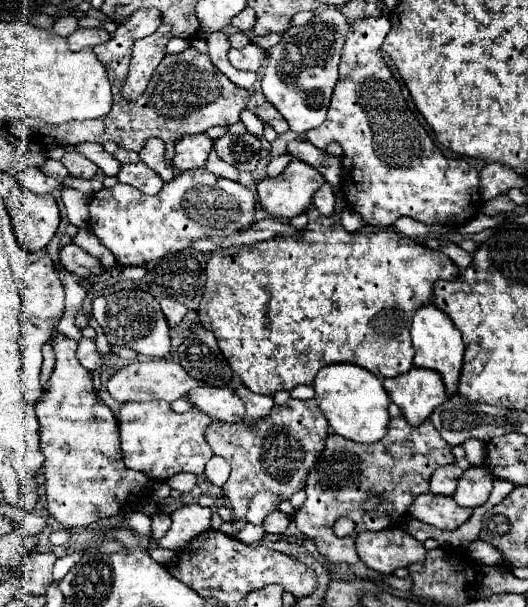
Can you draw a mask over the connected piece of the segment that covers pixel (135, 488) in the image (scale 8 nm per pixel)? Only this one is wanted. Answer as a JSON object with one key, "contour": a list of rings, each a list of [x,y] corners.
{"contour":[[[52,326],[52,350],[56,356],[54,372],[48,382],[48,390],[44,392],[42,400],[36,406],[36,414],[40,420],[40,450],[46,456],[42,474],[46,484],[46,510],[50,516],[54,516],[64,528],[82,528],[90,526],[92,522],[100,518],[116,516],[122,506],[130,504],[134,500],[144,500],[146,496],[146,484],[150,478],[142,472],[130,470],[124,466],[120,456],[120,436],[118,436],[118,422],[112,414],[112,410],[98,400],[92,388],[92,372],[84,370],[76,358],[76,346],[78,342],[72,338],[66,338],[58,332],[58,326]]]}

